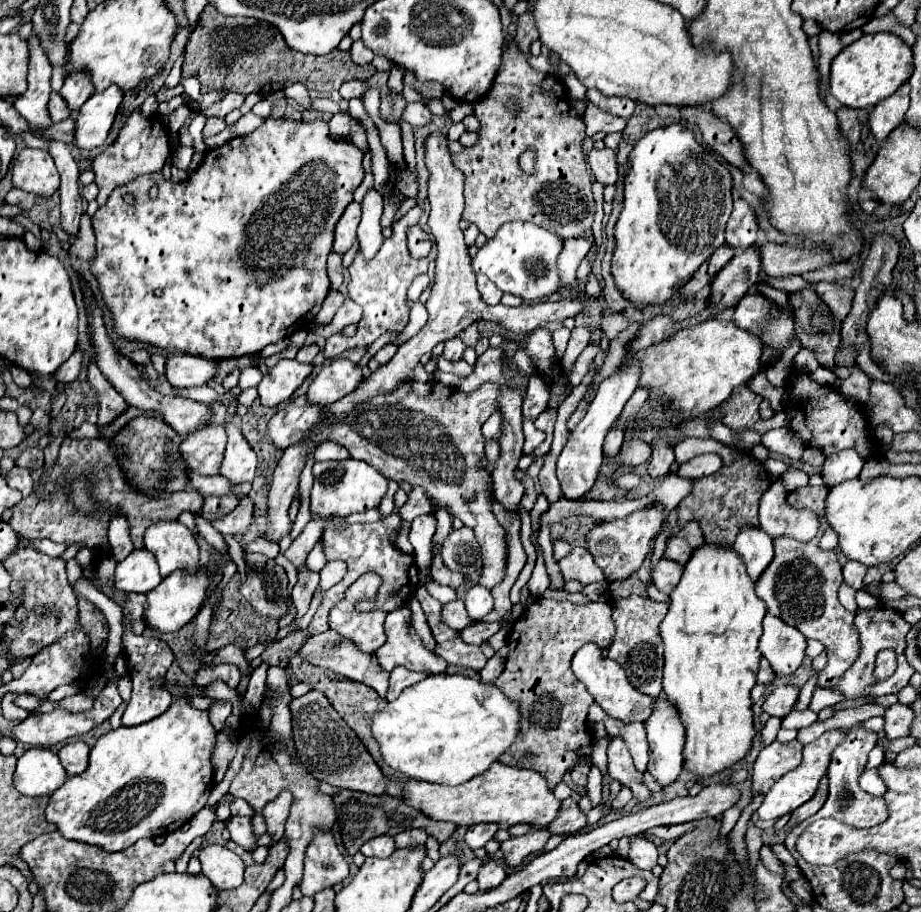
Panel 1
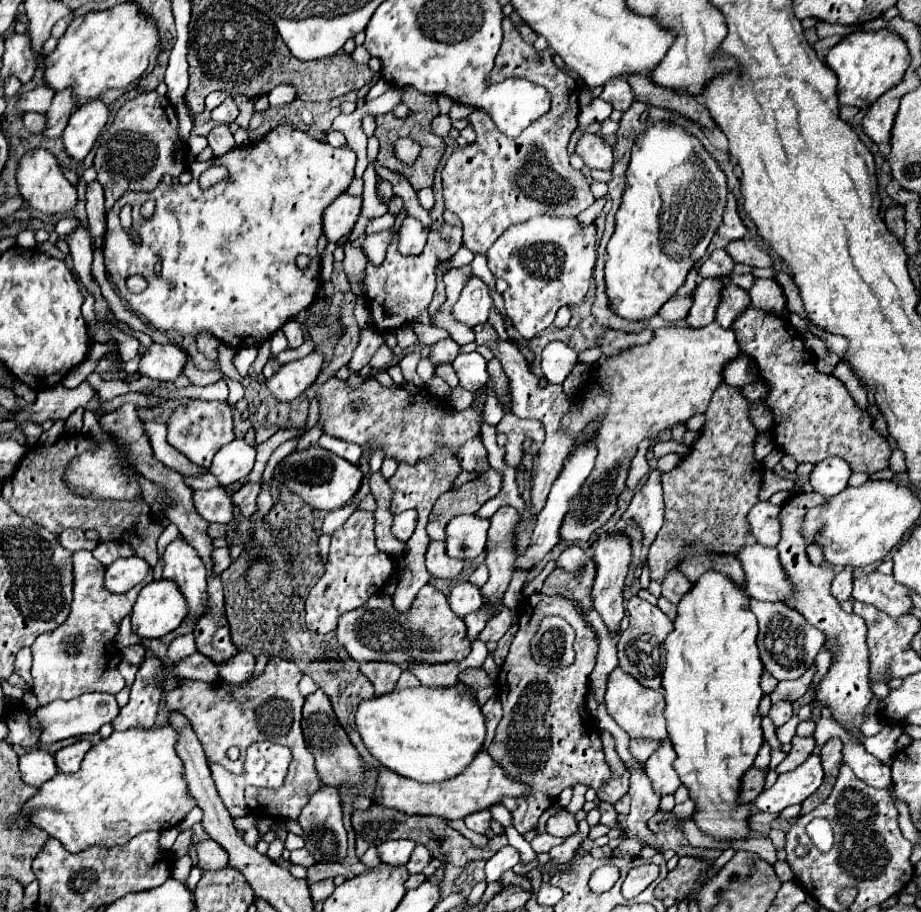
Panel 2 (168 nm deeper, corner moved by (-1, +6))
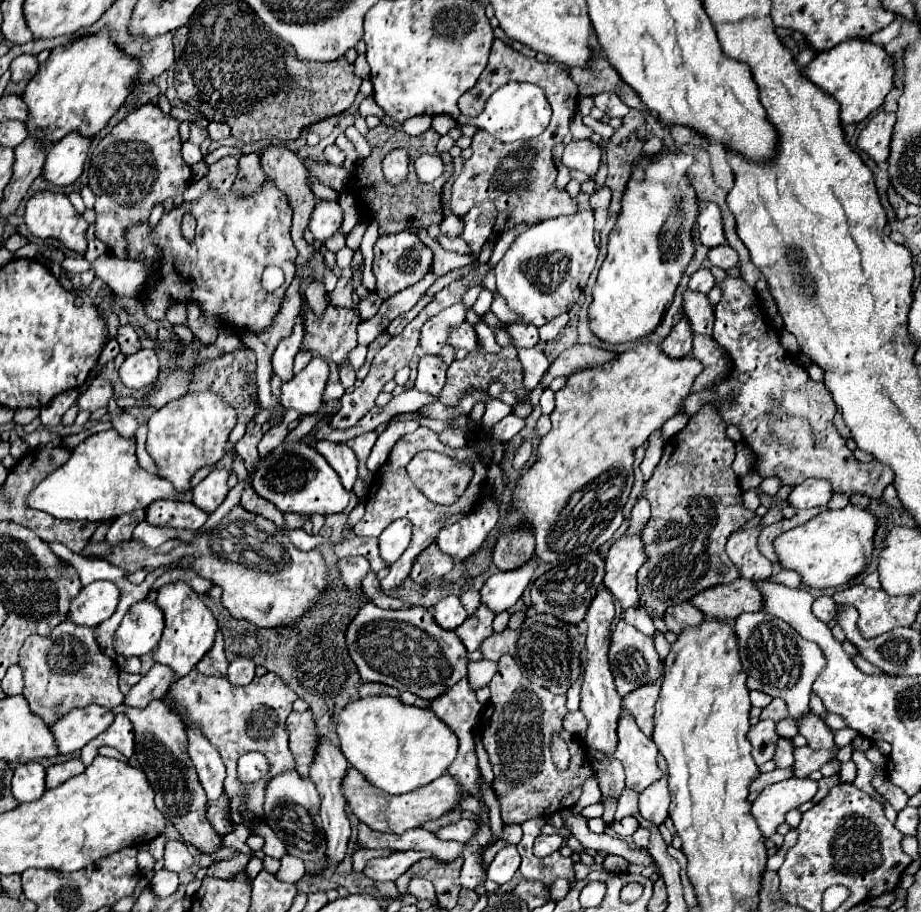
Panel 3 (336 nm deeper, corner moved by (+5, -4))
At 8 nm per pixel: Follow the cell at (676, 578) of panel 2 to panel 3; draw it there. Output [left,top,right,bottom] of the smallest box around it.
[663,602,703,634]

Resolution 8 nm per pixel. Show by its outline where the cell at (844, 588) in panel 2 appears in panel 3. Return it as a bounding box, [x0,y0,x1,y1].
[813,596,837,624]

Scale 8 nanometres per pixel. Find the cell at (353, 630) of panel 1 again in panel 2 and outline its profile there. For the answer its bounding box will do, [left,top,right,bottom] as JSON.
[337,584,471,666]

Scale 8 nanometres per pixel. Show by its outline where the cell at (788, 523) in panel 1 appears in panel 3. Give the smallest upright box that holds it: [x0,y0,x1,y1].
[727,526,773,580]

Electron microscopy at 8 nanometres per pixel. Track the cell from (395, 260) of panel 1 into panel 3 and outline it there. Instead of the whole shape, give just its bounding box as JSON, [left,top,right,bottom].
[459,202,495,256]

